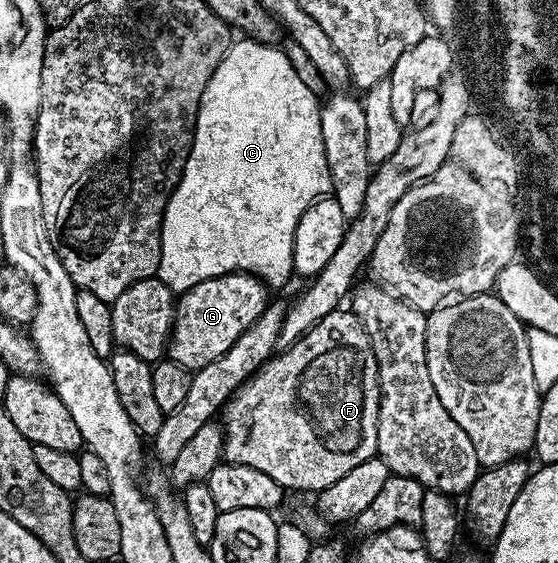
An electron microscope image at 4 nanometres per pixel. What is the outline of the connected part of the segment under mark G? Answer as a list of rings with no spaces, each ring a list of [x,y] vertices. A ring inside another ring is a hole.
[[[238,272],[203,280],[184,291],[175,302],[168,357],[191,371],[211,364],[211,360],[219,360],[219,356],[223,356],[223,352],[227,352],[227,348],[231,348],[231,344],[235,344],[235,340],[261,318],[271,298],[265,289],[267,286],[262,279]]]

